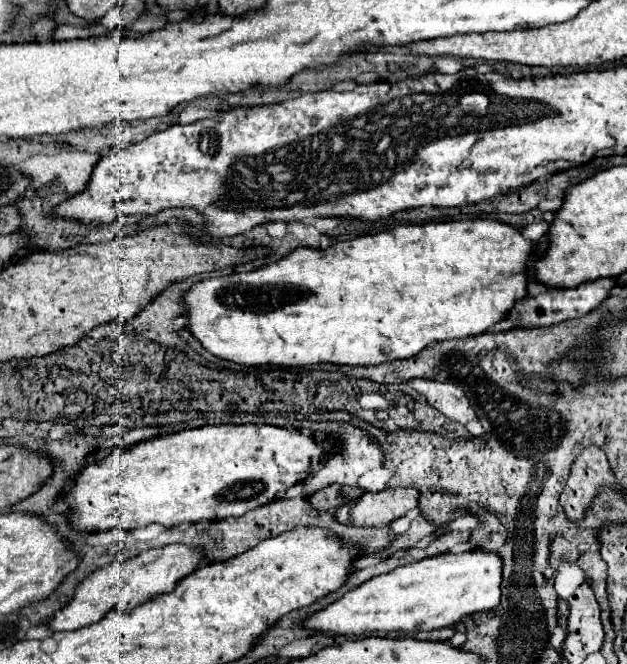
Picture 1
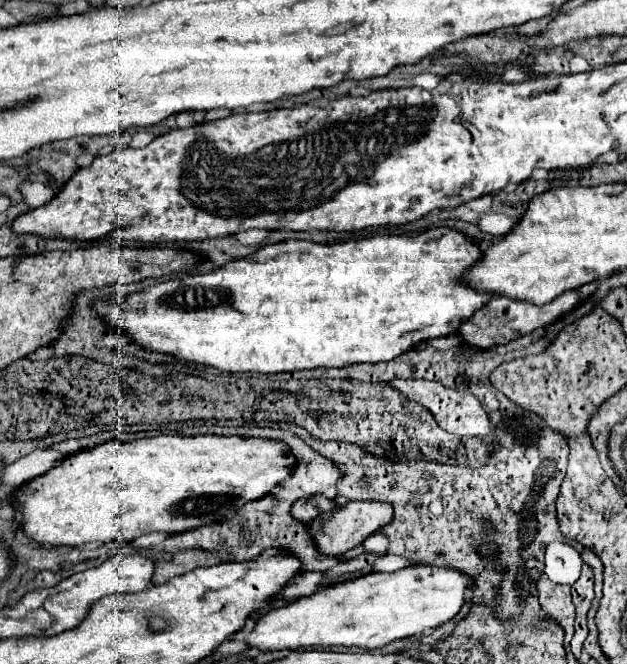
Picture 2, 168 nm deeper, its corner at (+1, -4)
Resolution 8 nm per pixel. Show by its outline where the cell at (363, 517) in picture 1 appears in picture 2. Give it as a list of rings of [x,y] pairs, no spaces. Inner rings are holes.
[[[355,500],[355,502],[347,502],[345,506],[339,506],[331,512],[319,514],[319,518],[315,518],[309,524],[309,532],[313,536],[313,540],[317,542],[317,548],[323,554],[345,554],[347,550],[359,546],[367,536],[371,536],[373,532],[377,532],[379,528],[383,528],[385,524],[389,524],[393,520],[393,506],[389,506],[389,502],[371,502],[371,500]]]

